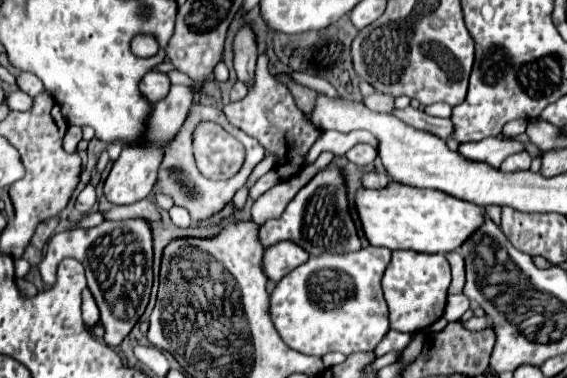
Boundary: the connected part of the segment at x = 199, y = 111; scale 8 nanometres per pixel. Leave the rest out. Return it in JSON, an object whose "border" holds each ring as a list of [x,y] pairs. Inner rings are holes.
{"border":[[[196,105],[196,107],[188,113],[188,117],[186,117],[182,129],[178,131],[178,135],[174,137],[174,141],[166,147],[164,161],[162,161],[160,171],[158,171],[158,183],[156,183],[156,187],[154,187],[156,193],[162,191],[162,193],[170,195],[176,205],[186,207],[188,213],[190,213],[190,217],[192,217],[192,221],[206,221],[206,219],[210,219],[214,213],[218,213],[226,203],[232,201],[234,193],[236,193],[236,191],[246,183],[246,179],[250,177],[250,171],[238,171],[238,179],[228,179],[226,183],[216,183],[216,181],[210,181],[210,179],[204,179],[204,177],[198,173],[198,169],[196,169],[196,165],[194,165],[194,155],[192,155],[192,133],[194,133],[194,127],[196,127],[198,123],[202,123],[202,119],[210,119],[212,123],[222,125],[230,135],[234,135],[238,141],[242,141],[242,145],[244,145],[244,149],[246,149],[246,161],[250,161],[250,171],[262,161],[262,157],[264,157],[264,153],[266,153],[264,147],[262,147],[256,139],[252,139],[252,137],[246,135],[244,131],[232,127],[232,123],[226,119],[226,115],[222,115],[220,109],[208,107],[208,105]]]}

